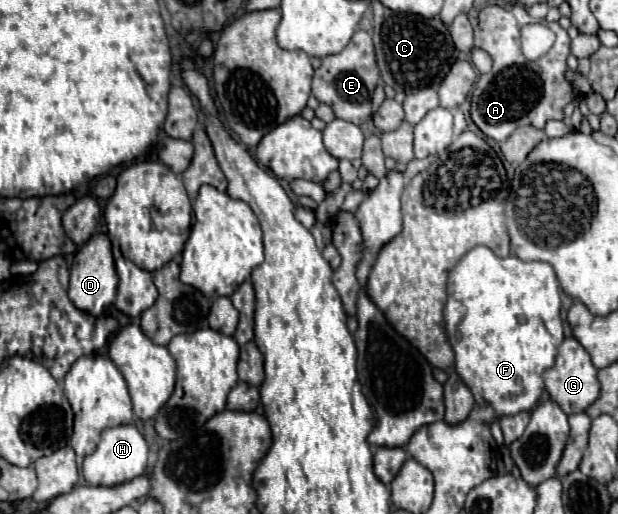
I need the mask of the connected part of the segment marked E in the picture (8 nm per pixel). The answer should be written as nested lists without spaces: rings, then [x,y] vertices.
[[[358,29],[344,51],[324,57],[320,69],[316,69],[312,79],[312,95],[334,109],[338,119],[350,121],[354,125],[362,125],[372,115],[372,93],[376,83],[380,81],[380,73],[374,59],[374,45],[368,31]]]

